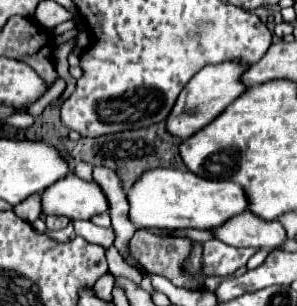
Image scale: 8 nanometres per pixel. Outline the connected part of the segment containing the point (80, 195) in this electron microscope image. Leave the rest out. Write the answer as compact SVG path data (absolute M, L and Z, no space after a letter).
M67 174L41 192L43 216L67 216L71 220L89 220L93 214L107 212L107 200L99 184L85 182Z

